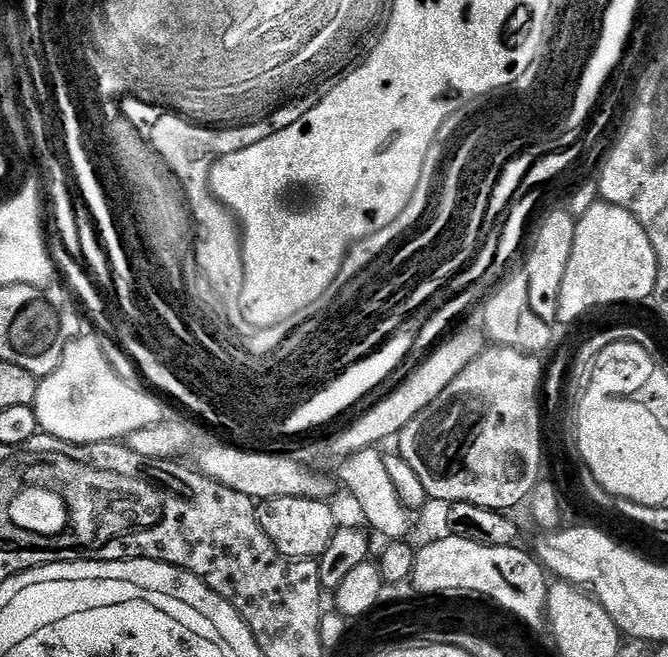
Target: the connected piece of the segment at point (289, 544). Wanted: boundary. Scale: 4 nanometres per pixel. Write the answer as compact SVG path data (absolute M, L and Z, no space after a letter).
M283 496L262 500L255 505L257 520L255 523L262 530L266 530L266 538L274 542L274 546L282 555L289 556L291 560L314 560L324 553L326 546L330 546L330 538L334 538L338 527L336 516L328 503L327 499L311 500L305 496Z

